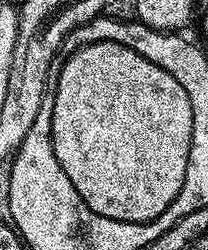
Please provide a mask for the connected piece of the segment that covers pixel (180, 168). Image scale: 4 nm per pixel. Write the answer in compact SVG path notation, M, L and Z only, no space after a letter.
M102 41L101 43L89 44L85 48L68 54L67 60L58 68L55 80L57 87L55 95L51 98L51 142L53 143L54 155L60 163L65 175L69 176L69 181L73 183L74 189L81 199L95 214L104 215L105 218L117 219L123 222L149 222L161 215L168 209L169 204L177 197L181 185L185 179L185 167L188 166L189 143L192 142L192 107L189 105L189 97L185 94L185 89L173 75L161 70L149 59L137 55L129 47L123 47L112 41Z

